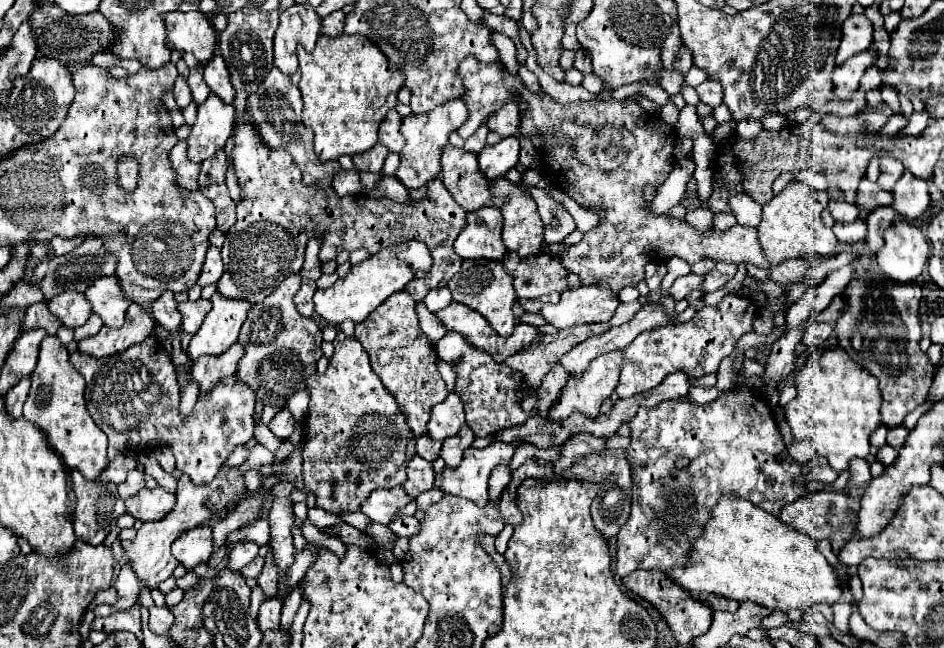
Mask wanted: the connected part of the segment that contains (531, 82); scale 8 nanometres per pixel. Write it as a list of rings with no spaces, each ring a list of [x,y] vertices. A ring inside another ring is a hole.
[[[518,62],[518,65],[519,75],[526,86],[533,92],[538,92],[541,90],[542,88],[538,78],[532,72],[530,72],[525,65],[522,65],[520,62]]]

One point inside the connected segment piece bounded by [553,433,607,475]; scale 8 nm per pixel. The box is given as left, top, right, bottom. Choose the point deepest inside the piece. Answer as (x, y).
(580, 445)

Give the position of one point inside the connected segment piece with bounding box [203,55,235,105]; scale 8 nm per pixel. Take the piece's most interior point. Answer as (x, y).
(216, 75)

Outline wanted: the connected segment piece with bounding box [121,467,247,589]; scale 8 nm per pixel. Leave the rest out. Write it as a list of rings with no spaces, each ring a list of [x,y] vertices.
[[[229,469],[229,471],[219,471],[217,479],[213,483],[207,485],[195,485],[187,475],[179,477],[179,485],[177,485],[177,505],[175,509],[163,517],[161,521],[153,521],[153,523],[143,523],[141,529],[137,531],[135,539],[131,541],[123,541],[121,547],[125,551],[125,561],[127,565],[135,571],[139,585],[147,587],[147,589],[155,589],[161,581],[169,579],[173,575],[173,569],[179,565],[179,561],[171,555],[171,543],[185,531],[207,523],[213,515],[227,511],[229,505],[233,505],[235,499],[239,499],[245,493],[245,485],[243,485],[243,475],[241,471]]]

